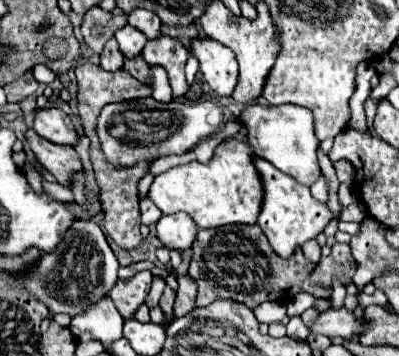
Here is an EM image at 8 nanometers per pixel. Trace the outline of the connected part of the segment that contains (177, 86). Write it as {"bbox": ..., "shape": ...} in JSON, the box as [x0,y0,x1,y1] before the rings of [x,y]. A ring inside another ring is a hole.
{"bbox":[142,34,190,96],"shape":[[[160,34],[154,40],[148,40],[142,50],[142,58],[148,64],[160,64],[166,68],[174,96],[184,96],[190,88],[184,78],[184,66],[188,56],[190,52],[178,40],[166,34]]]}

